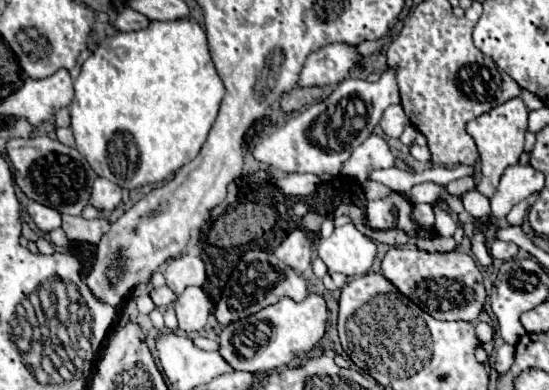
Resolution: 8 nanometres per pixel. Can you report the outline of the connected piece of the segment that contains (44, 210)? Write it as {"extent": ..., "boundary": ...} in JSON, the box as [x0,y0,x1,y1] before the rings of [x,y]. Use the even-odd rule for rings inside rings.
{"extent":[28,202,62,232],"boundary":[[[30,202],[28,204],[28,212],[34,220],[34,224],[42,230],[42,232],[52,232],[56,228],[62,226],[62,216],[58,214],[58,210],[54,208],[48,208],[48,206],[42,206],[38,202]]]}

